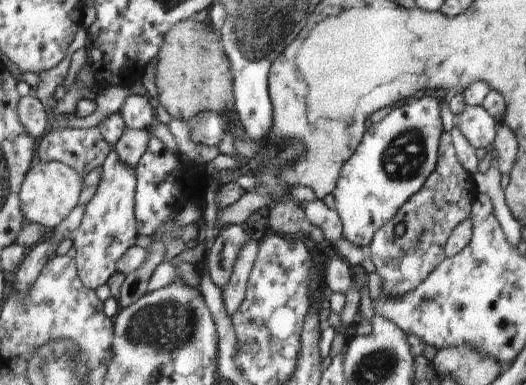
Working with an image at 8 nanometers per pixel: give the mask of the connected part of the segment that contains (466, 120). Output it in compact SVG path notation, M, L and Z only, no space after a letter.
M466 104L455 121L473 148L485 148L495 142L500 121L491 117L482 105Z

